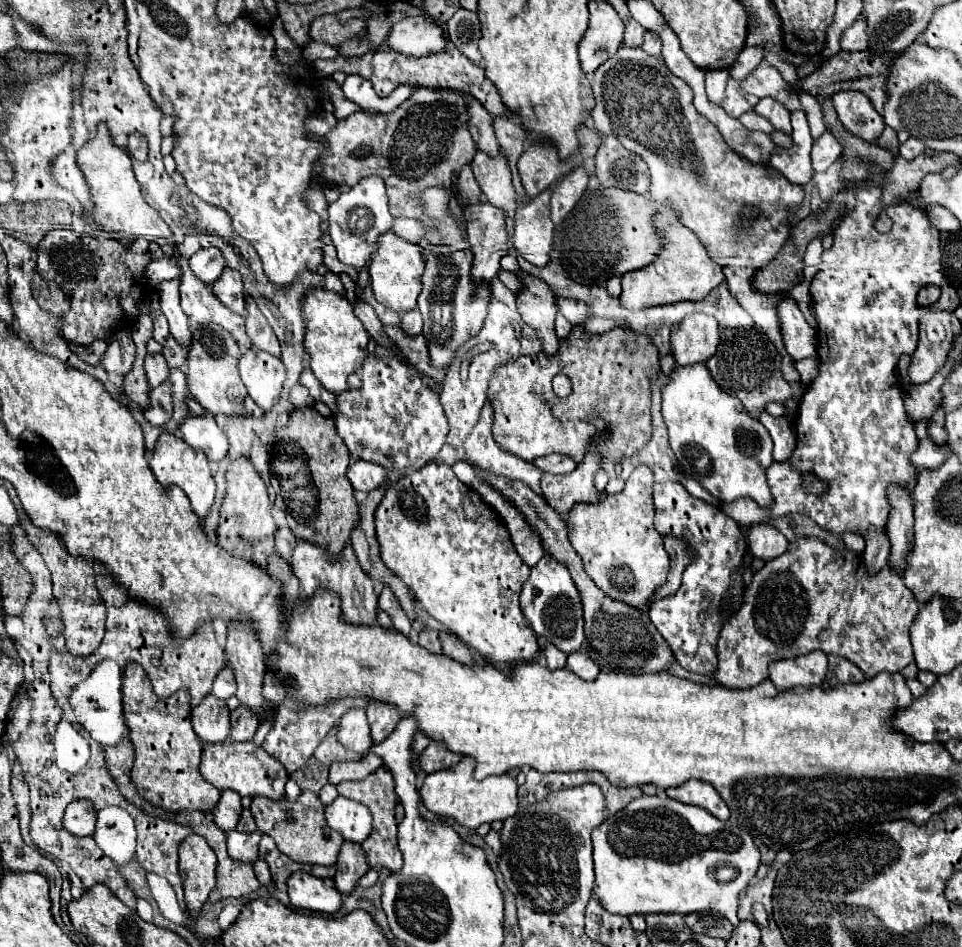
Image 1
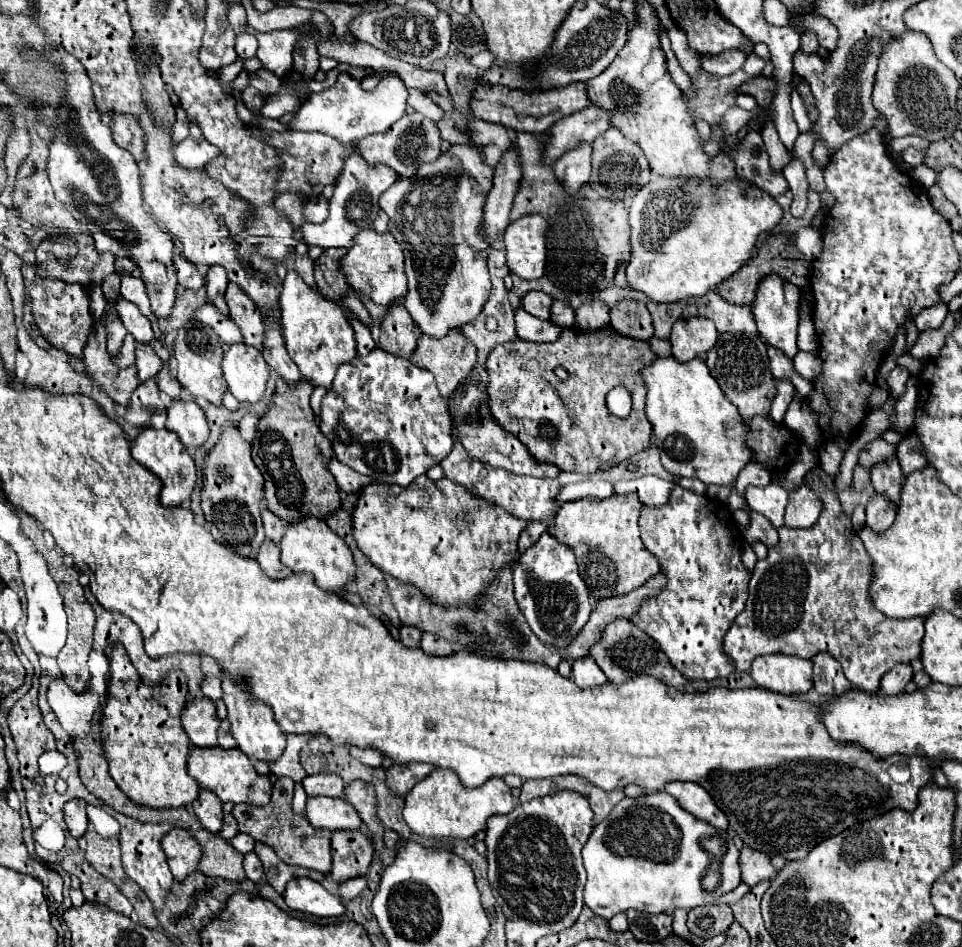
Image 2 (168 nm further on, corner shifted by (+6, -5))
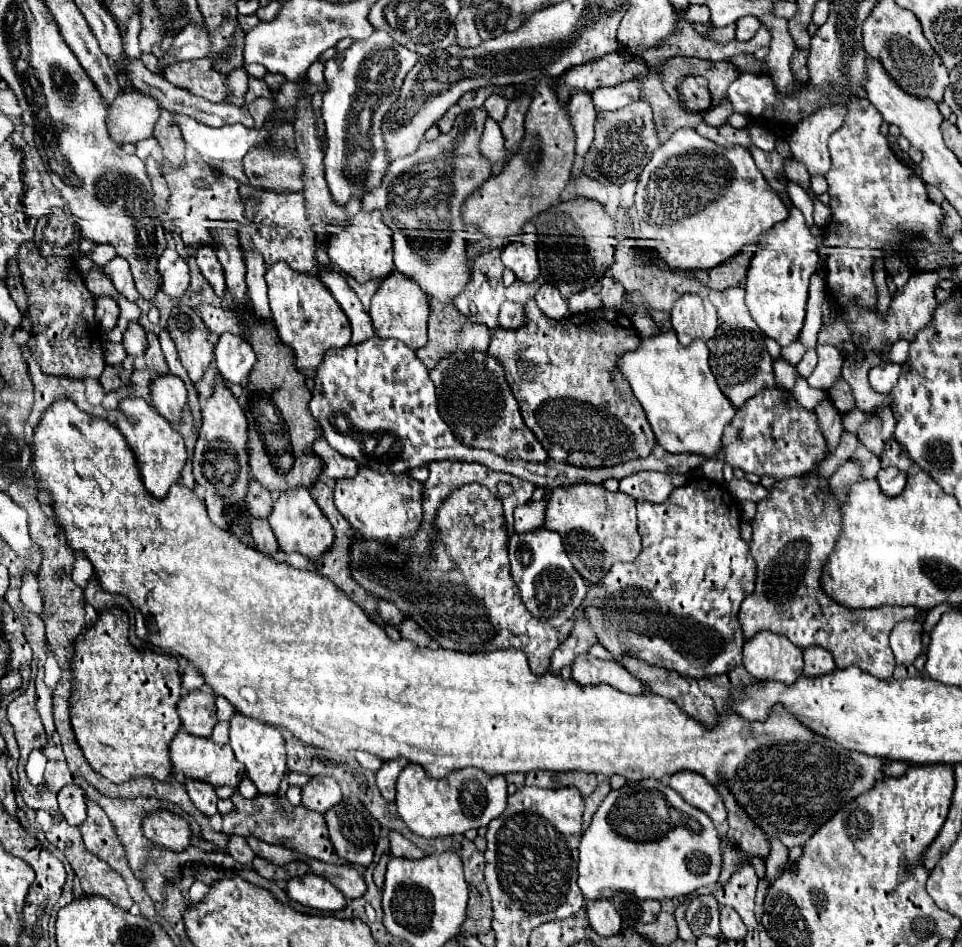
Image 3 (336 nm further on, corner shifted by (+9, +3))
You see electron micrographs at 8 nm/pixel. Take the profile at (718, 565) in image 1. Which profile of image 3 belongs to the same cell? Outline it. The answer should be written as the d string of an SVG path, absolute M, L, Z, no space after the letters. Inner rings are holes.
M693 478L685 486L673 490L673 494L663 504L637 502L637 520L639 520L639 534L643 538L643 550L641 550L641 554L637 556L635 562L627 562L627 564L619 562L619 564L613 564L613 568L609 570L609 574L605 574L605 578L601 580L601 584L593 586L587 592L587 598L583 602L583 614L589 618L595 634L599 636L599 642L615 658L621 658L623 654L633 654L633 656L637 656L637 658L653 664L653 666L661 666L661 668L667 668L667 670L675 670L681 676L689 676L689 678L705 678L705 676L713 676L713 674L725 674L731 668L739 666L741 664L741 652L743 652L743 636L741 636L741 626L737 622L737 612L739 612L739 604L743 602L743 598L753 592L753 582L755 582L755 560L749 554L749 546L739 536L739 502L725 488L721 488L719 484L715 484L715 482L707 480L707 478ZM635 612L653 612L651 618L653 620L659 620L659 628L657 630L645 630L645 632L635 630ZM663 620L675 620L675 622L687 620L687 622L693 622L695 628L689 628L689 630L679 632L679 634L671 634L671 632L665 634L667 630L663 628ZM715 638L721 640L721 646L715 646Z

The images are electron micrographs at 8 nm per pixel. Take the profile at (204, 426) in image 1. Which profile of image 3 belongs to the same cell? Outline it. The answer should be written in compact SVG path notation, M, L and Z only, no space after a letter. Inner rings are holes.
M173 374L155 378L151 388L151 398L155 410L177 428L181 414L187 408L187 388L183 380Z

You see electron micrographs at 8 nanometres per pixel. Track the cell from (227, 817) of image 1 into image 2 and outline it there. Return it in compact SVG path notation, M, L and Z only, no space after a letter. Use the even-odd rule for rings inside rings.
M200 790L196 802L192 802L194 814L198 816L198 820L202 822L204 828L208 828L210 832L218 834L218 830L222 828L222 802L220 798L216 798L210 790Z

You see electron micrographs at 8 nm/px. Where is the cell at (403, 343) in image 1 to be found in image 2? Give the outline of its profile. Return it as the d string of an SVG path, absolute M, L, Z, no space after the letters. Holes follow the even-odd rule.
M450 330L444 338L432 338L432 336L422 336L420 342L418 342L418 348L416 348L416 354L410 358L416 366L424 368L424 370L430 370L434 376L436 376L436 382L438 382L438 390L444 398L448 398L456 388L458 384L468 378L468 374L472 372L474 364L476 364L476 346L464 338L462 330Z

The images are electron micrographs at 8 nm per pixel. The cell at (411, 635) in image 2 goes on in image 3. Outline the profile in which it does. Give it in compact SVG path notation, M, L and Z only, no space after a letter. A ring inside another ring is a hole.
M379 600L379 614L381 614L381 618L383 618L385 624L395 626L395 628L399 626L401 620L405 620L405 616L391 602L387 602L387 600Z

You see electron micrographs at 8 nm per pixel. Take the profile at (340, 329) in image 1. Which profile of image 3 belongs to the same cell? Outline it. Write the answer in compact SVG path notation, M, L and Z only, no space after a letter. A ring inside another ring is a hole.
M277 262L267 268L265 280L269 286L273 324L279 332L281 342L295 352L295 364L299 370L317 370L317 366L321 366L325 350L349 344L349 320L333 294L329 294L329 288L325 288L325 284L317 276L295 272L289 268L287 262Z

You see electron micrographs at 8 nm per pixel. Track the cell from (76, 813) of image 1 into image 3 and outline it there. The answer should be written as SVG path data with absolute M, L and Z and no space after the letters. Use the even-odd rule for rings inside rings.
M65 786L61 788L59 796L59 810L63 812L65 820L71 826L81 826L81 822L85 822L87 812L85 812L85 794L79 786Z

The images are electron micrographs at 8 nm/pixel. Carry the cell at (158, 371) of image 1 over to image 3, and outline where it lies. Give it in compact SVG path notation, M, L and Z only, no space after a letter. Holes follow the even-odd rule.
M129 324L129 328L123 334L123 346L127 354L131 356L145 356L147 350L147 334L139 324Z

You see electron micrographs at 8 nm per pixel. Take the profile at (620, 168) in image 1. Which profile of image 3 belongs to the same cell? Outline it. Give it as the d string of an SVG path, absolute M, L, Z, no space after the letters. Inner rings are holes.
M631 102L629 106L615 110L615 112L599 112L595 122L595 140L585 154L585 168L583 172L607 186L607 184L625 184L633 182L641 170L647 166L653 150L657 150L659 140L653 124L653 112L647 102Z

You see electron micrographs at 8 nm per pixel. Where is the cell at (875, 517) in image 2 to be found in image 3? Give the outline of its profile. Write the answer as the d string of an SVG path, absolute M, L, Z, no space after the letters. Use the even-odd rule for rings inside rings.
M885 468L885 470L879 470L879 474L877 474L879 488L889 498L895 498L895 496L899 496L903 492L905 478L907 478L907 474L899 472L897 468Z

